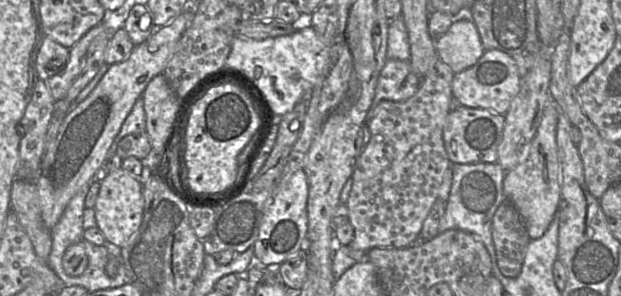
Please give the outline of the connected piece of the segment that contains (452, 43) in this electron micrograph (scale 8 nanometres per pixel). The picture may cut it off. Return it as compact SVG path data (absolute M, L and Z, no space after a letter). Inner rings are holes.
M456 19L449 29L435 39L438 57L448 64L454 73L473 66L483 55L479 32L471 19Z

